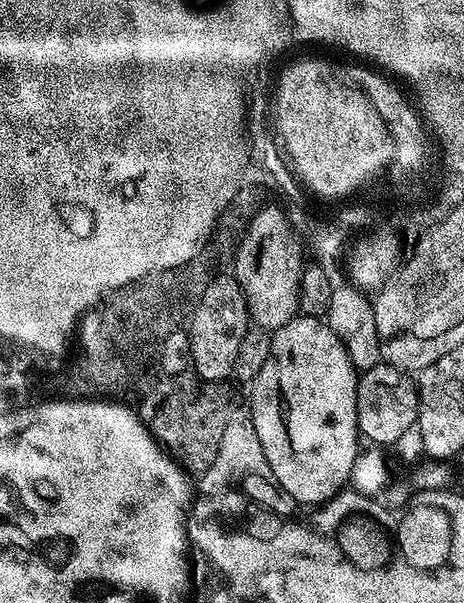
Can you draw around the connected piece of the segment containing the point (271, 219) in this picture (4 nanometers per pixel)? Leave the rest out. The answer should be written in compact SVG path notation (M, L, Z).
M262 206L262 211L250 221L249 228L244 228L231 271L243 289L250 320L272 333L290 323L298 314L303 243L293 232L284 210L280 206L269 206Z

